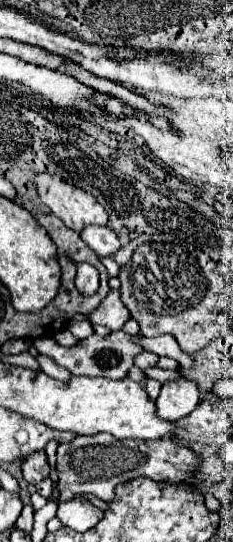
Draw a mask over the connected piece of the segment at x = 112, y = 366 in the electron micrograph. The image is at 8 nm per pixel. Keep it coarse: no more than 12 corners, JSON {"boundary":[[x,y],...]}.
{"boundary":[[92,334],[72,348],[32,344],[76,376],[124,380],[142,334]]}

